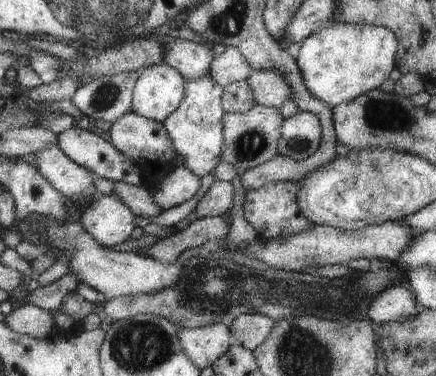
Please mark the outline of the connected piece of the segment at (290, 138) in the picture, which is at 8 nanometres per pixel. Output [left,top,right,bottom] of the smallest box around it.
[276,111,322,161]

